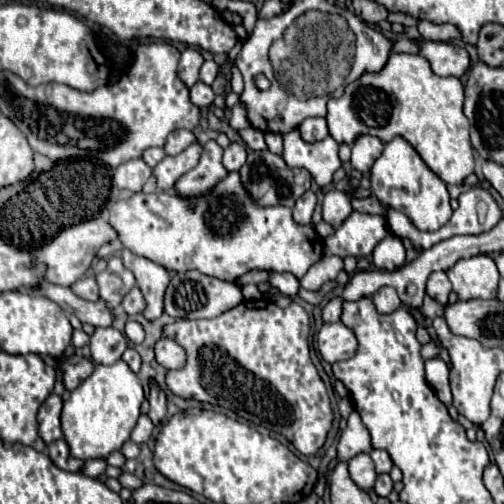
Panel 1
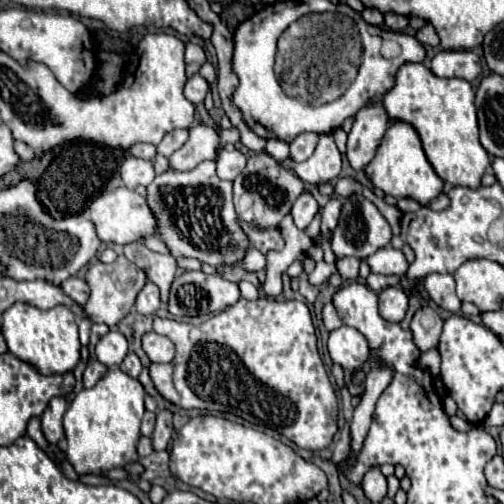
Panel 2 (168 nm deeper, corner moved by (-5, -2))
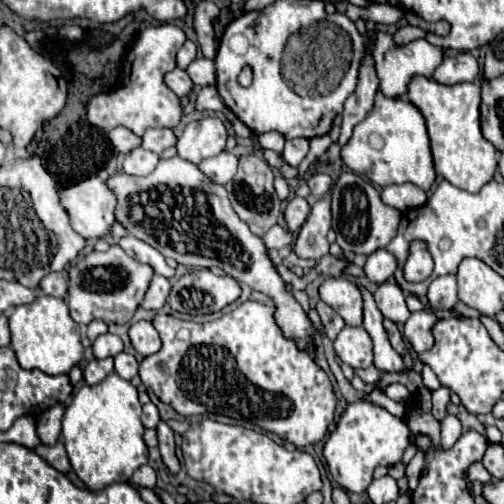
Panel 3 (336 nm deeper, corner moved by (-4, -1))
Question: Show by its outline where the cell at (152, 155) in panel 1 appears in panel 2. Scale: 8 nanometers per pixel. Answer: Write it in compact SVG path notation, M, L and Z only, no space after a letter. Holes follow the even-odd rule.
M137 143L129 149L129 155L133 157L141 157L141 159L147 159L147 161L155 161L157 157L157 147L155 145L147 145L147 143Z

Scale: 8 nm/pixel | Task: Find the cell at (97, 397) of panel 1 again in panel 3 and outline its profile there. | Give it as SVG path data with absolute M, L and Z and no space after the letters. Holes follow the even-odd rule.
M112 372L96 386L82 386L74 394L62 418L62 438L76 476L98 492L114 482L128 482L136 468L148 462L148 446L144 444L144 426L140 426L142 406L136 388Z

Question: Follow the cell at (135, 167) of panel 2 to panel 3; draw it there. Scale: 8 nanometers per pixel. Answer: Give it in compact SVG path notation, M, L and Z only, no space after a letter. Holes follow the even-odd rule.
M134 148L124 158L124 172L132 176L146 176L156 168L158 162L160 162L160 154L154 154L142 148Z

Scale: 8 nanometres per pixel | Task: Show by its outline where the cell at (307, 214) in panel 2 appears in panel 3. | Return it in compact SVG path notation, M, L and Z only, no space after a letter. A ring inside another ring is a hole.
M298 196L290 198L286 208L284 208L284 222L286 222L288 230L298 232L302 228L302 224L304 224L308 212L310 212L310 206L308 206L308 202L304 198L298 198Z

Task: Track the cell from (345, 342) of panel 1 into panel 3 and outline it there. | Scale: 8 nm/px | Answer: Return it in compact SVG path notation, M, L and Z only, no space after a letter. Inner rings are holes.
M344 326L334 340L334 350L338 358L350 364L354 370L372 366L372 338L368 336L368 332L364 332L362 326Z

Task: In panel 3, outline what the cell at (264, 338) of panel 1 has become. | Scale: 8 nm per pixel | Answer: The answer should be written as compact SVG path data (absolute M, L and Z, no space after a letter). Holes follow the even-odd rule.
M244 302L240 304L236 310L224 314L222 318L218 320L212 320L212 322L188 322L188 320L180 320L180 318L174 318L170 314L156 314L154 320L152 320L154 328L158 330L160 334L160 340L162 340L162 348L160 352L152 354L152 356L146 356L142 362L140 362L140 378L144 382L144 386L148 390L152 390L164 404L170 404L178 414L182 416L192 416L192 414L206 414L206 412L214 412L214 414L224 414L224 416L230 416L230 418L236 418L236 420L246 420L266 432L272 432L280 438L284 438L286 442L298 446L298 448L304 448L304 446L310 446L310 444L316 444L320 442L326 432L328 432L328 426L332 424L334 420L334 408L336 408L336 398L334 398L334 392L332 392L332 386L330 386L330 380L326 376L326 372L302 350L296 348L296 344L292 340L286 340L280 332L280 328L276 326L274 322L274 308L272 306L264 306L260 302Z

